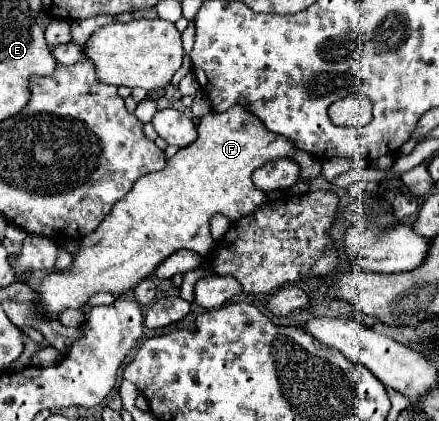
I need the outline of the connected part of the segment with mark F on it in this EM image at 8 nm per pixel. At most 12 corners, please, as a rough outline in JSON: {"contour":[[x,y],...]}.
{"contour":[[248,110],[142,176],[44,278],[58,318],[124,296],[176,250],[208,256],[210,216],[266,198],[252,170],[296,146]]}

